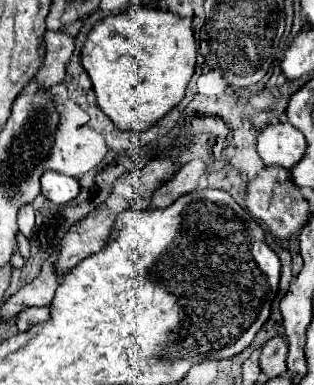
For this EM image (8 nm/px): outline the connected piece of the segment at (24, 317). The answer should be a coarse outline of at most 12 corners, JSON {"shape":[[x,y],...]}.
{"shape":[[48,306],[26,308],[16,316],[16,326],[26,332],[30,326],[50,318]]}

